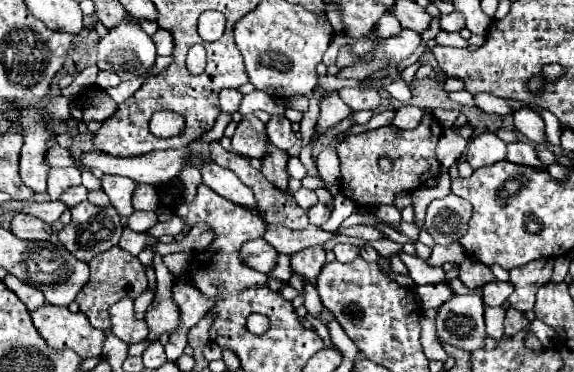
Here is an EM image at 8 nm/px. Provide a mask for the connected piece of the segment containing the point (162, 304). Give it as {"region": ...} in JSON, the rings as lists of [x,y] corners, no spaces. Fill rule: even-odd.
{"region":[[[156,254],[153,258],[154,269],[156,269],[156,279],[158,279],[158,287],[156,287],[156,295],[154,301],[150,303],[144,319],[150,327],[148,337],[144,339],[146,343],[154,343],[162,333],[168,331],[176,331],[180,327],[180,309],[172,299],[172,285],[174,285],[174,277],[170,275],[170,271],[164,267],[162,257]]]}

